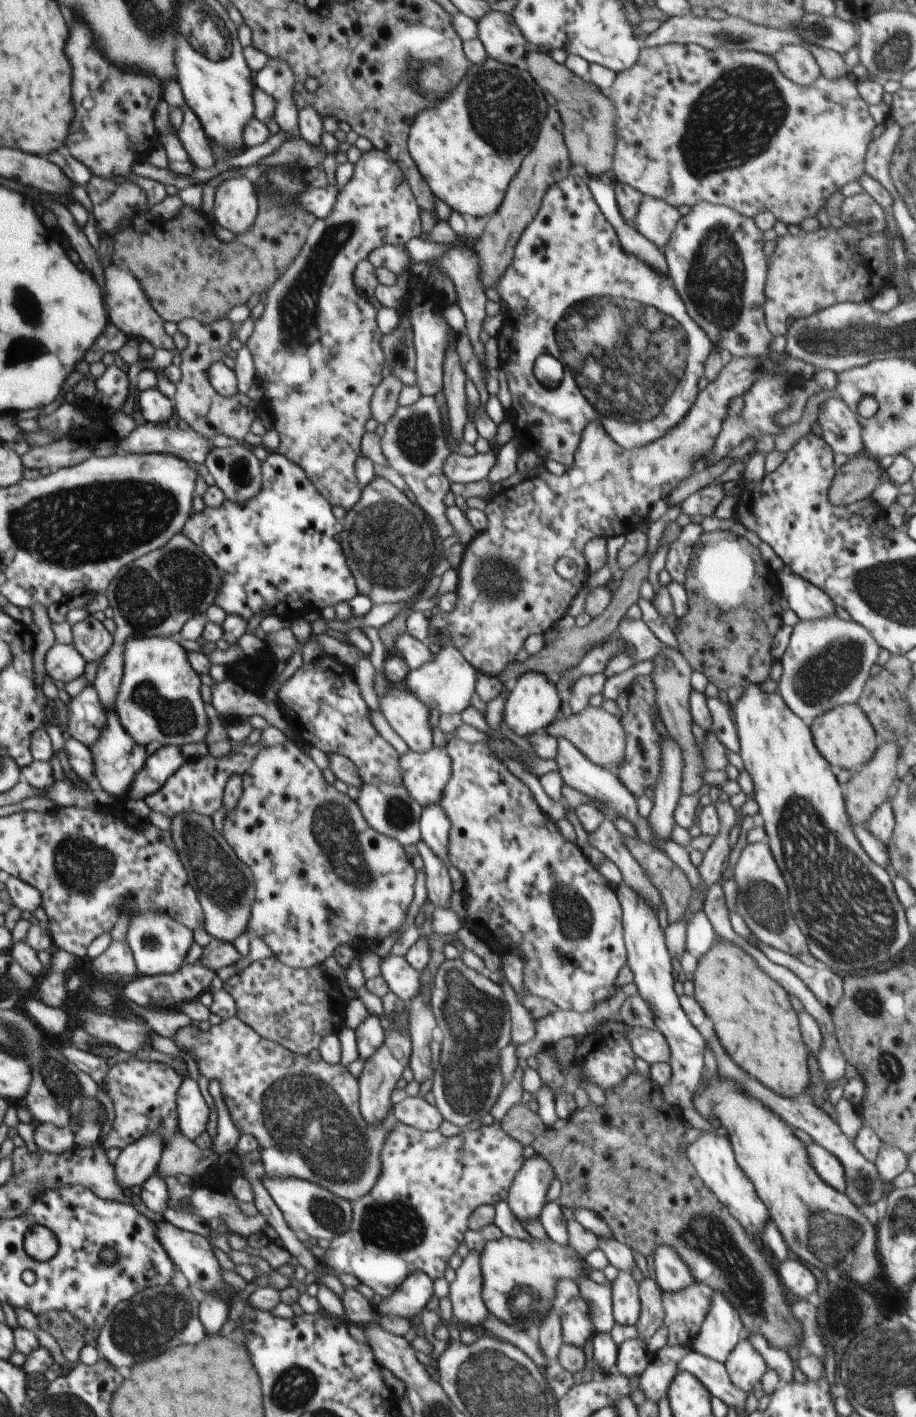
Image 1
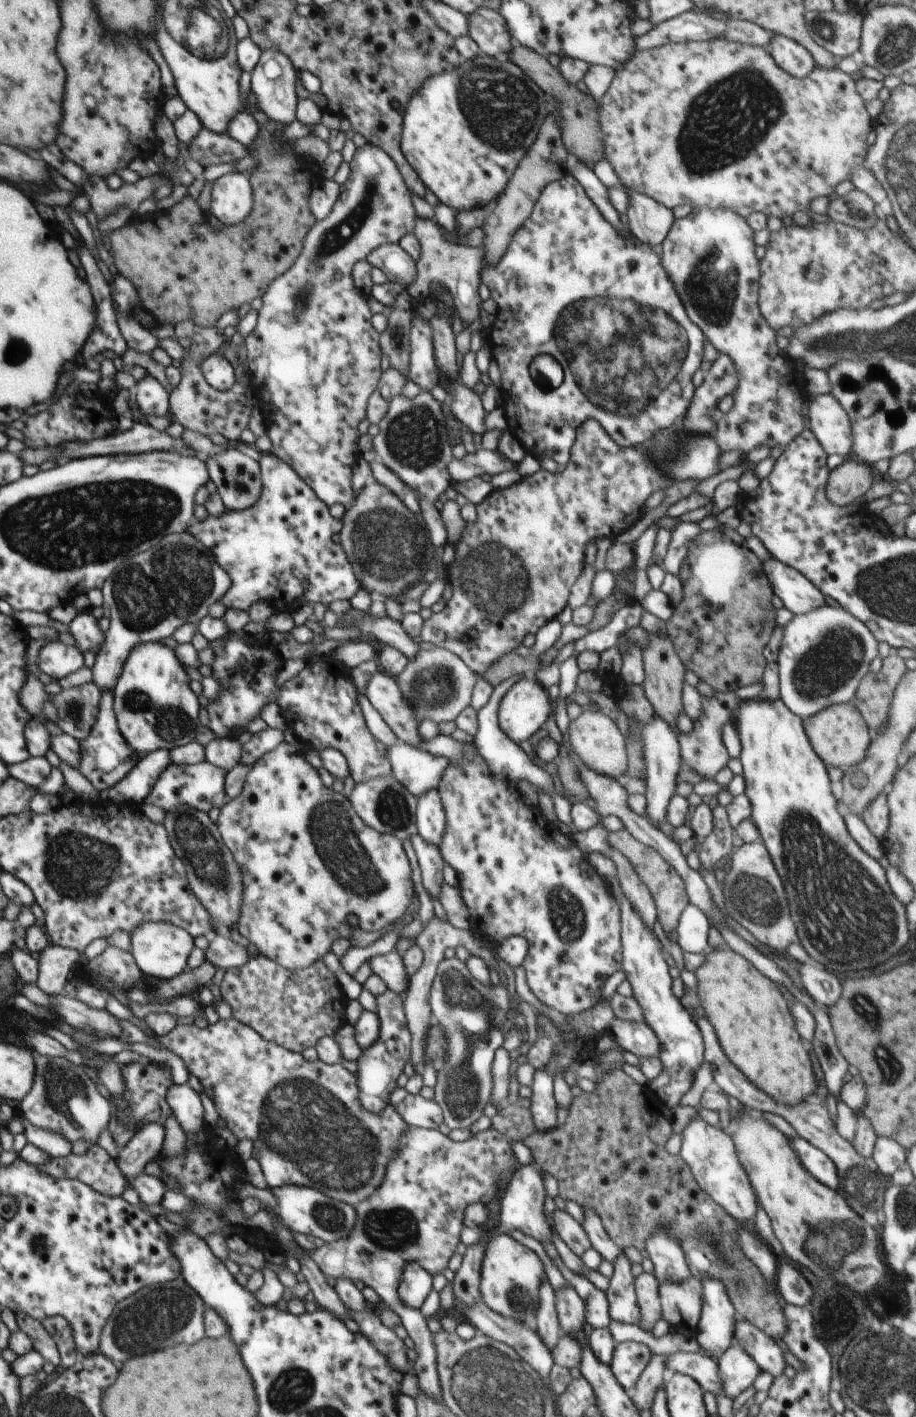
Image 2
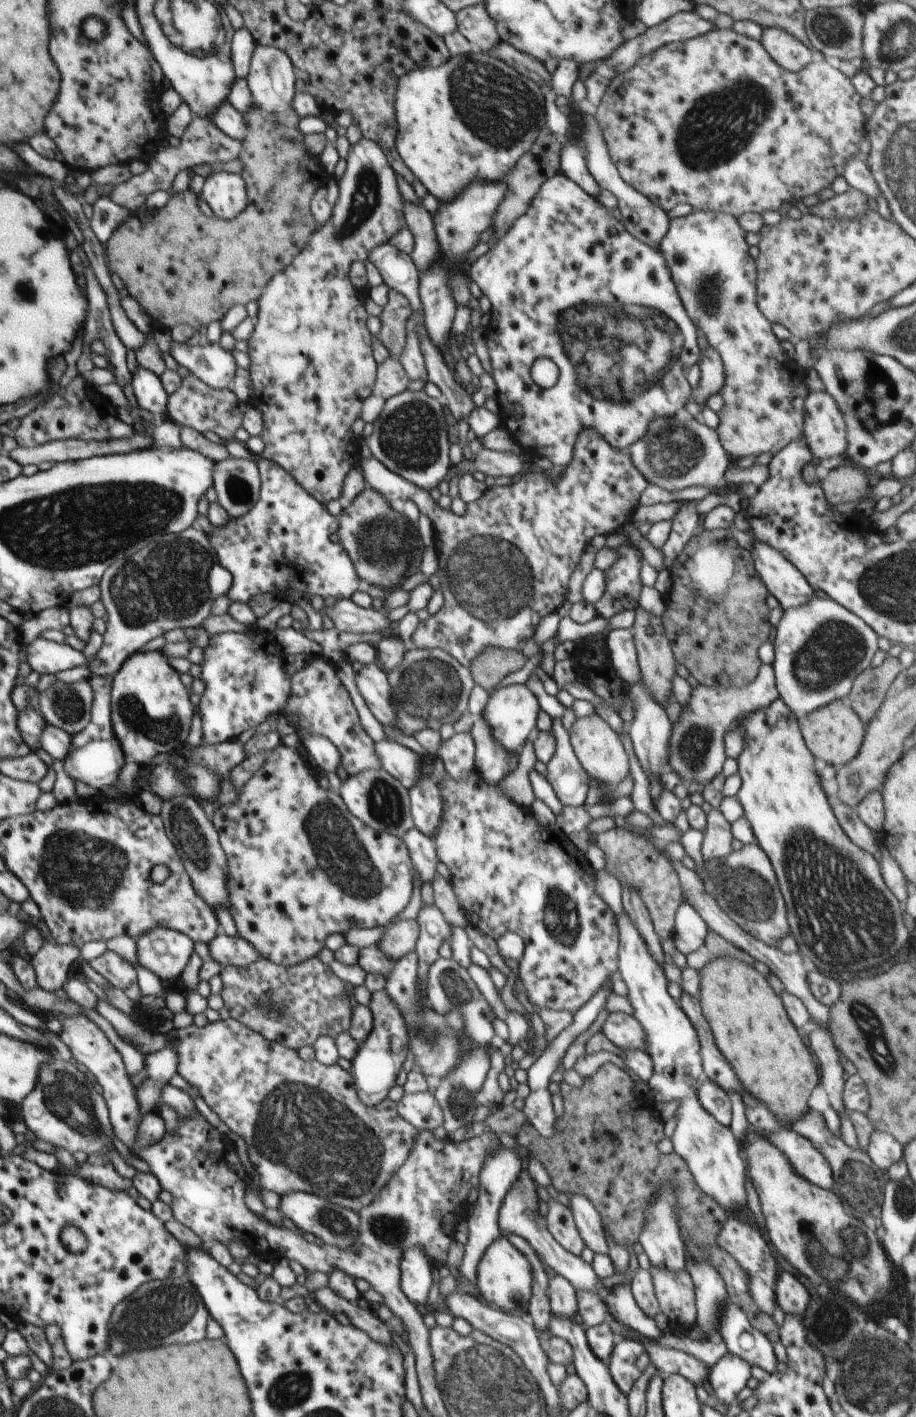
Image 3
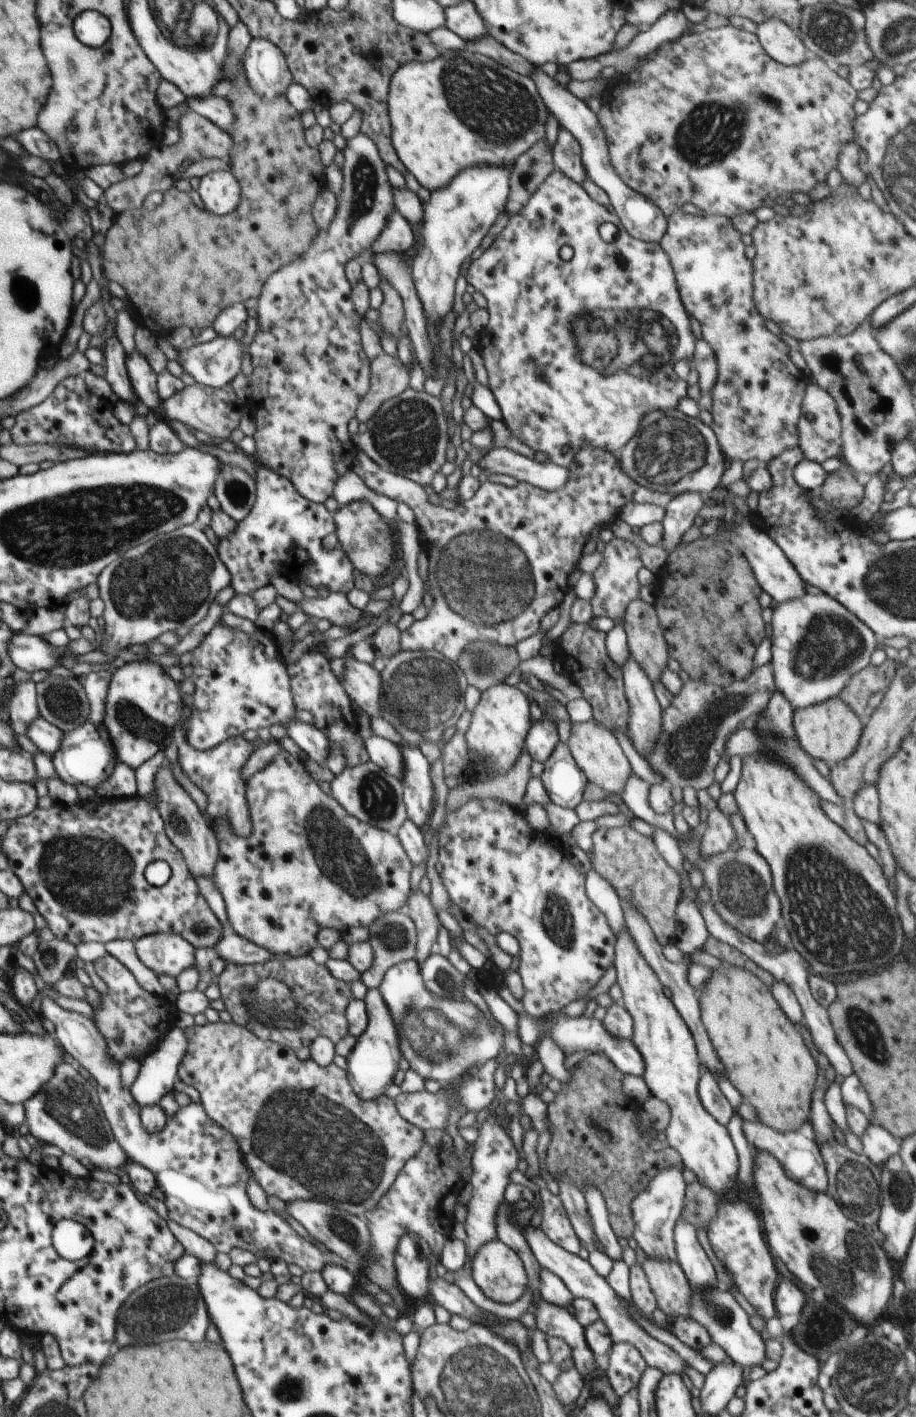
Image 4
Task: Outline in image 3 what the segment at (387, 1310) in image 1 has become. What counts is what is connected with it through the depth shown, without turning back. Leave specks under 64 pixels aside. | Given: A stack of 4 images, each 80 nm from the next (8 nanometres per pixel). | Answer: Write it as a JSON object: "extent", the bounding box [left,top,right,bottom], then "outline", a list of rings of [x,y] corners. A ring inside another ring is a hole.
{"extent":[399,1247,434,1305],"outline":[[[416,1247],[415,1249],[406,1249],[399,1264],[402,1292],[410,1302],[416,1305],[426,1303],[428,1292],[434,1282],[429,1260],[429,1256],[426,1256],[422,1249]]]}

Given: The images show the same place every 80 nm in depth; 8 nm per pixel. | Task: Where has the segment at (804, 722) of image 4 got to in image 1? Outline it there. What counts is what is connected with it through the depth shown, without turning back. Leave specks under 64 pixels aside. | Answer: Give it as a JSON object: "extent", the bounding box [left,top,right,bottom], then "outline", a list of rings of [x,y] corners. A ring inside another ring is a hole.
{"extent":[809,703,880,770],"outline":[[[857,703],[833,708],[814,719],[809,727],[818,752],[832,766],[840,766],[846,770],[865,765],[880,746],[872,723]]]}

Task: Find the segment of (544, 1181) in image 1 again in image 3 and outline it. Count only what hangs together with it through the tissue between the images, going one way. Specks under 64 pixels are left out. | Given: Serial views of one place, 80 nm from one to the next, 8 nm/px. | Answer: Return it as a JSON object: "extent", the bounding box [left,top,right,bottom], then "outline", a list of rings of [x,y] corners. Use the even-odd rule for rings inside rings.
{"extent":[499,1169,610,1298],"outline":[[[522,1169],[515,1183],[510,1187],[508,1194],[499,1208],[499,1225],[502,1233],[521,1236],[539,1254],[542,1262],[546,1261],[558,1275],[563,1276],[577,1290],[598,1293],[604,1298],[610,1290],[601,1283],[591,1264],[586,1263],[581,1257],[564,1250],[552,1233],[548,1230],[547,1220],[538,1213],[538,1184],[530,1177],[526,1169]]]}

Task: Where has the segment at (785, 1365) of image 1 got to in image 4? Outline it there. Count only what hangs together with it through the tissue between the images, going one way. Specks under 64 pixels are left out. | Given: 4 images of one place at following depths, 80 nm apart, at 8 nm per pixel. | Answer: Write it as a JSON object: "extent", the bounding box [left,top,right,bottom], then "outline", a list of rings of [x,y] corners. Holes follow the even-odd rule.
{"extent":[690,1287,768,1366],"outline":[[[724,1287],[703,1289],[700,1293],[693,1290],[690,1298],[690,1318],[706,1327],[712,1341],[721,1346],[729,1359],[735,1363],[742,1366],[756,1366],[766,1360],[768,1346],[751,1325],[749,1315]]]}

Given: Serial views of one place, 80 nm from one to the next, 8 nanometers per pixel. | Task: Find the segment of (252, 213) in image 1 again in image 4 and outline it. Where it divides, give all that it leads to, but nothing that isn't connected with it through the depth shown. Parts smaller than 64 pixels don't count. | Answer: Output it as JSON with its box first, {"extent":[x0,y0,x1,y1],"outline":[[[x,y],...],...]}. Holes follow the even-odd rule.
{"extent":[198,171,241,216],"outline":[[[215,171],[200,178],[198,194],[206,210],[218,216],[226,216],[238,208],[241,186],[234,173]]]}

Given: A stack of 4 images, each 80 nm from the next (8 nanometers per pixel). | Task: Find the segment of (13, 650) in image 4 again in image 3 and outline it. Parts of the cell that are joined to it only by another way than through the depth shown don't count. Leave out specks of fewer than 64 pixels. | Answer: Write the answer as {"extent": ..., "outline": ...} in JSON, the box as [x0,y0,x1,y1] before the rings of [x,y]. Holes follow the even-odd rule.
{"extent":[27,637,89,674],"outline":[[[38,637],[27,647],[28,664],[32,671],[42,674],[56,674],[82,664],[89,664],[86,655],[68,643],[58,643]]]}

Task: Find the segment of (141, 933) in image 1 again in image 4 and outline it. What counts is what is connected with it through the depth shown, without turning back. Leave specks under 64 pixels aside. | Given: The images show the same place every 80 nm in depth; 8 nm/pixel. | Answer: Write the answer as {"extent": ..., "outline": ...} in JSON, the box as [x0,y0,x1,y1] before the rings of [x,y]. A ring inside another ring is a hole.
{"extent":[133,932,195,976],"outline":[[[159,932],[133,941],[140,962],[158,976],[178,976],[195,963],[195,946],[183,936],[170,932]]]}

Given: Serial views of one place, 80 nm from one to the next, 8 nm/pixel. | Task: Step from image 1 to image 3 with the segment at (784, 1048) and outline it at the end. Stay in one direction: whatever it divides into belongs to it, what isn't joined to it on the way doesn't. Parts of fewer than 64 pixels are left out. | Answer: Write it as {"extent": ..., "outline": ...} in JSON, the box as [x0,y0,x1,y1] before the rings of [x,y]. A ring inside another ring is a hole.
{"extent":[698,955,819,1128],"outline":[[[723,955],[713,956],[704,968],[699,970],[700,992],[698,994],[704,1016],[714,1032],[715,1043],[726,1060],[732,1064],[734,1072],[738,1074],[740,1082],[752,1096],[770,1110],[786,1128],[801,1117],[808,1110],[808,1098],[812,1090],[819,1084],[818,1070],[812,1061],[810,1048],[804,1046],[798,1030],[790,1022],[782,1000],[770,988],[766,977],[756,970],[755,966],[738,958]]]}

